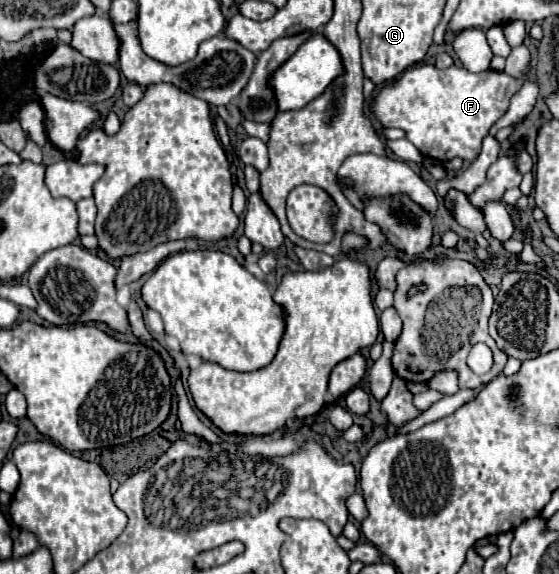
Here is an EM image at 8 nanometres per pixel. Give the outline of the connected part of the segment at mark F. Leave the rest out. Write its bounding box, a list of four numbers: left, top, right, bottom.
[369,65,531,161]

